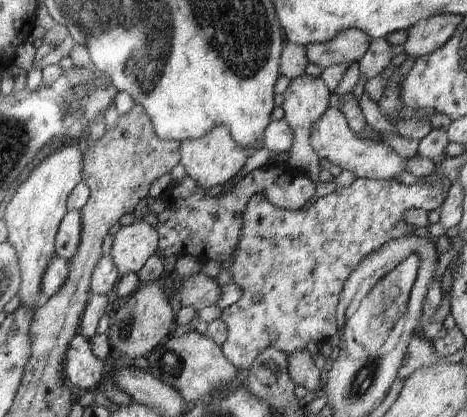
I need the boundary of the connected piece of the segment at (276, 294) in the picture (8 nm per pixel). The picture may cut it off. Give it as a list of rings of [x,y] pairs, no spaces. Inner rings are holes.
[[[356,178],[354,183],[347,188],[339,188],[330,195],[320,198],[314,205],[308,210],[302,209],[298,211],[290,211],[289,209],[280,209],[273,206],[264,196],[264,194],[256,193],[249,198],[248,204],[244,208],[241,216],[241,230],[239,235],[239,242],[236,249],[232,252],[229,262],[226,264],[232,274],[232,282],[236,284],[240,290],[242,290],[242,297],[238,302],[232,304],[222,310],[222,322],[228,329],[228,339],[221,346],[222,353],[226,356],[226,359],[238,369],[250,369],[254,360],[258,358],[264,350],[268,348],[274,348],[275,350],[282,351],[284,355],[294,355],[296,352],[304,351],[310,342],[315,341],[317,344],[320,342],[325,343],[334,335],[337,334],[338,328],[336,323],[336,310],[339,303],[339,296],[343,290],[346,280],[350,277],[350,274],[357,268],[358,264],[362,263],[363,259],[366,259],[367,255],[370,255],[375,249],[384,247],[392,240],[400,239],[401,237],[408,237],[412,235],[411,226],[404,221],[404,212],[406,210],[422,209],[427,212],[439,209],[445,200],[446,193],[443,192],[441,181],[438,178],[429,178],[427,181],[420,181],[414,186],[406,186],[401,184],[397,179],[383,179],[383,180],[371,180],[364,178]],[[256,294],[262,295],[260,300],[254,300]]]

